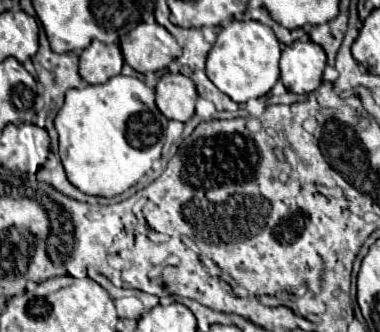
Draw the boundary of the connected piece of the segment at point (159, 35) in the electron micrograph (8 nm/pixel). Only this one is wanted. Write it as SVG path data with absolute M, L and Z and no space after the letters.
M139 24L121 38L121 52L133 70L147 74L167 68L181 54L181 46L163 26Z

